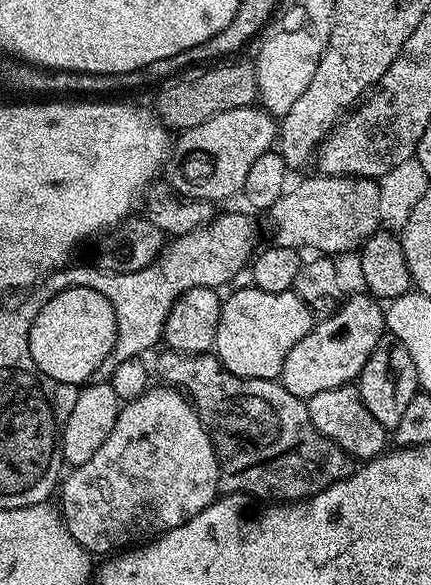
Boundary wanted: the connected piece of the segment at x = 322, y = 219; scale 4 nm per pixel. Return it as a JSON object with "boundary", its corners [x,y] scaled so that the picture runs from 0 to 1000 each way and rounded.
{"boundary":[[[729,297],[687,321],[668,320],[640,349],[626,356],[638,381],[636,422],[724,424],[724,432],[784,439],[784,431],[814,431],[842,422],[870,397],[882,395],[884,359],[879,316],[847,301],[752,301]]]}

